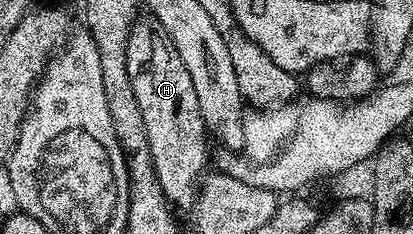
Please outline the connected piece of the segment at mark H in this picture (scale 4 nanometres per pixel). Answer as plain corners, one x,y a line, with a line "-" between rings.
139,16
130,29
128,79
132,79
132,92
136,94
136,103
140,103
140,115
144,115
144,131
148,131
148,151
152,151
156,179
160,179
160,187
171,206
179,205
183,211
189,210
207,172
208,130
200,115
200,102
192,88
188,67
180,63
180,55
176,55
168,31
160,27
155,17

